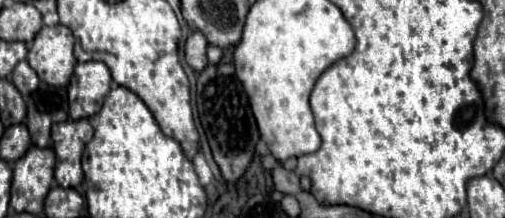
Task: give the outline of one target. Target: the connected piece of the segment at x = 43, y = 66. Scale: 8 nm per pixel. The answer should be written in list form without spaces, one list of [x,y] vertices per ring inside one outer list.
[[[44,26],[28,50],[28,64],[36,70],[42,82],[50,86],[68,86],[76,66],[72,48],[74,36],[66,26]]]

